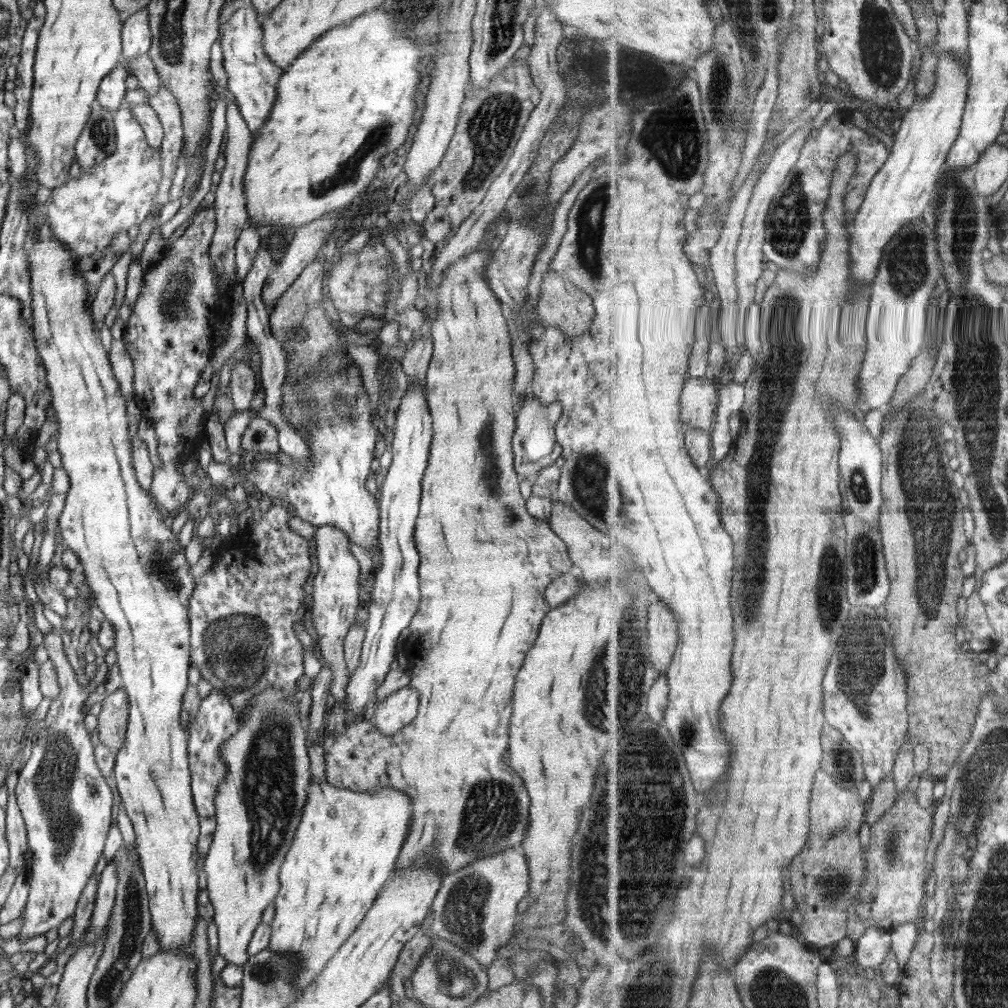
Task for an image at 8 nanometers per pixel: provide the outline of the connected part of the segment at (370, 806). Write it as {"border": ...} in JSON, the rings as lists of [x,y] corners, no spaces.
{"border":[[[326,782],[309,784],[309,788],[307,789],[307,804],[304,806],[300,823],[295,830],[292,845],[282,862],[282,866],[280,866],[280,890],[274,899],[275,916],[270,925],[272,932],[270,944],[267,946],[268,950],[272,950],[272,953],[276,955],[286,954],[290,960],[296,962],[296,968],[298,969],[296,969],[296,975],[292,979],[292,986],[296,988],[296,997],[300,997],[302,990],[310,982],[314,982],[314,978],[324,970],[324,966],[338,952],[338,948],[342,946],[342,943],[346,942],[346,939],[355,931],[355,928],[362,923],[368,910],[373,906],[373,902],[378,898],[378,894],[380,894],[385,883],[390,879],[391,873],[396,866],[396,861],[399,858],[404,839],[407,838],[408,831],[410,831],[410,822],[411,801],[401,791],[379,789],[376,793],[358,793],[357,791],[331,786]]]}

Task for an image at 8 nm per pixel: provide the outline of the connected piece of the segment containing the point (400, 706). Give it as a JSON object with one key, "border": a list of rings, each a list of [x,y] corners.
{"border":[[[406,686],[390,694],[384,702],[376,704],[374,727],[382,735],[394,735],[416,718],[420,706],[420,693]]]}

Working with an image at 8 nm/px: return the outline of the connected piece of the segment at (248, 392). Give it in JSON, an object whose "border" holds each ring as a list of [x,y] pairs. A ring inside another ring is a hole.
{"border":[[[247,362],[231,364],[230,396],[235,412],[248,411],[256,387],[255,373]]]}

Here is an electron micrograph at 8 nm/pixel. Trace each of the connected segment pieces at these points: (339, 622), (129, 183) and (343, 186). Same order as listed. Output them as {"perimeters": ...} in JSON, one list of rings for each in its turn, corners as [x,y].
{"perimeters":[[[[320,526],[313,536],[316,539],[318,558],[318,574],[314,576],[312,595],[309,596],[310,620],[314,626],[314,632],[318,636],[318,646],[322,649],[319,654],[332,668],[332,680],[329,688],[331,698],[330,710],[336,710],[335,705],[345,706],[346,685],[349,681],[348,665],[344,659],[344,640],[349,628],[355,623],[356,610],[363,604],[359,596],[359,579],[361,576],[359,562],[350,552],[348,536],[334,528],[334,526]]],[[[126,106],[114,112],[114,136],[116,146],[114,154],[98,162],[90,172],[80,170],[80,177],[68,176],[64,186],[58,186],[50,192],[44,205],[47,222],[54,238],[66,246],[76,257],[90,255],[98,249],[111,244],[112,238],[122,229],[134,232],[149,215],[153,207],[154,197],[162,181],[162,150],[154,150],[145,138],[142,125],[136,121],[134,113]]],[[[384,10],[366,12],[360,18],[354,18],[350,26],[342,26],[342,28],[334,28],[334,30],[326,32],[322,38],[318,38],[318,42],[311,44],[306,52],[300,53],[280,75],[276,99],[268,120],[264,121],[264,125],[252,134],[254,139],[250,153],[248,153],[246,173],[244,173],[244,194],[246,194],[246,208],[248,221],[250,221],[248,226],[298,228],[329,212],[352,207],[355,198],[359,198],[360,194],[372,189],[374,183],[371,180],[374,178],[378,166],[381,165],[381,158],[389,152],[397,152],[398,148],[405,144],[409,128],[412,126],[414,112],[417,109],[414,97],[416,97],[416,90],[421,81],[418,63],[424,54],[424,50],[419,48],[418,41],[414,42],[410,38],[394,36],[394,20]]]]}

